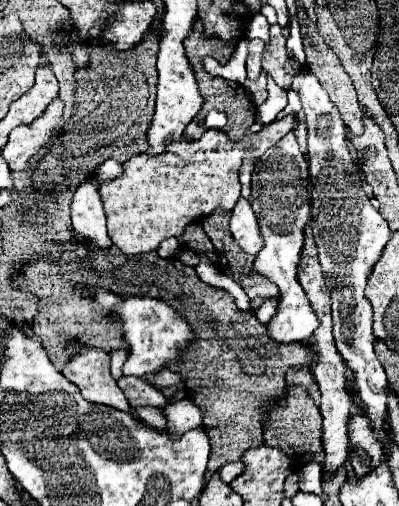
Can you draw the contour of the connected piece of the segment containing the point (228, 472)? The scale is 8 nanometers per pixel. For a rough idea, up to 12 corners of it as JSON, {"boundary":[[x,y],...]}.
{"boundary":[[229,462],[219,468],[221,480],[229,484],[239,472],[241,462]]}

